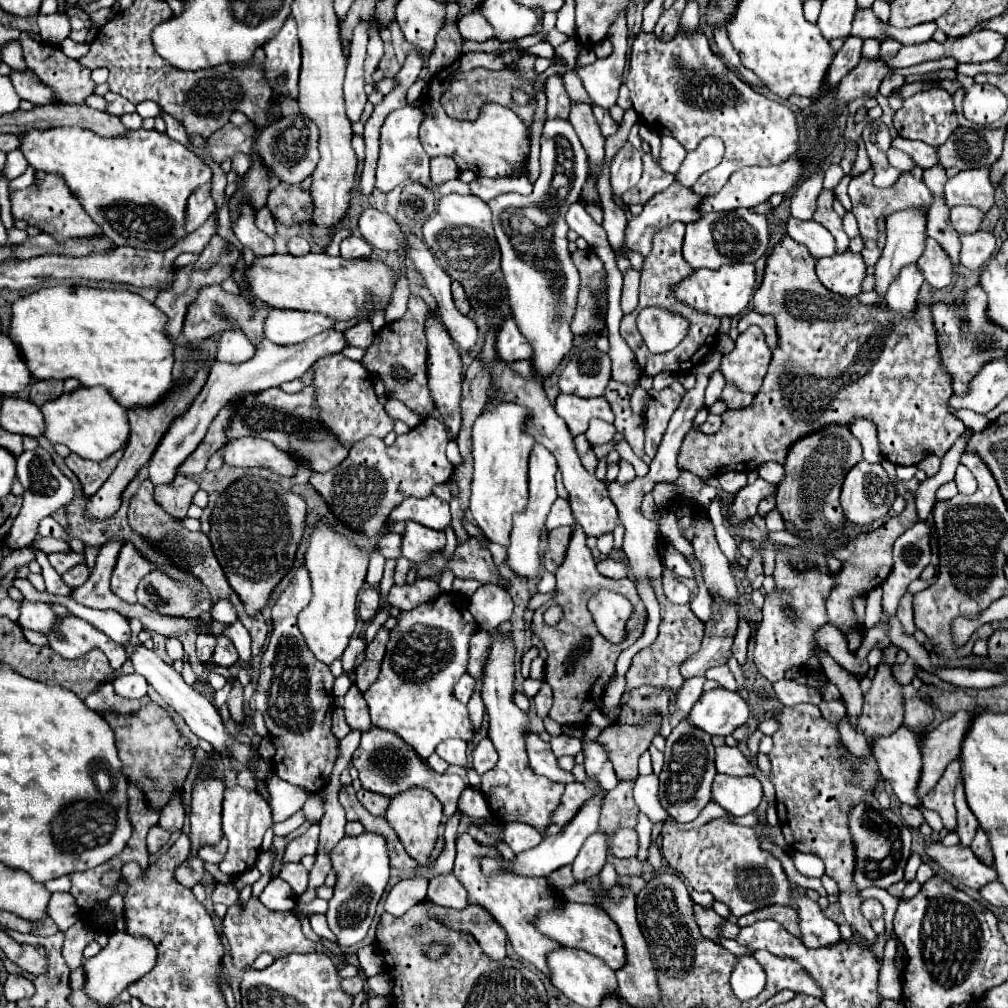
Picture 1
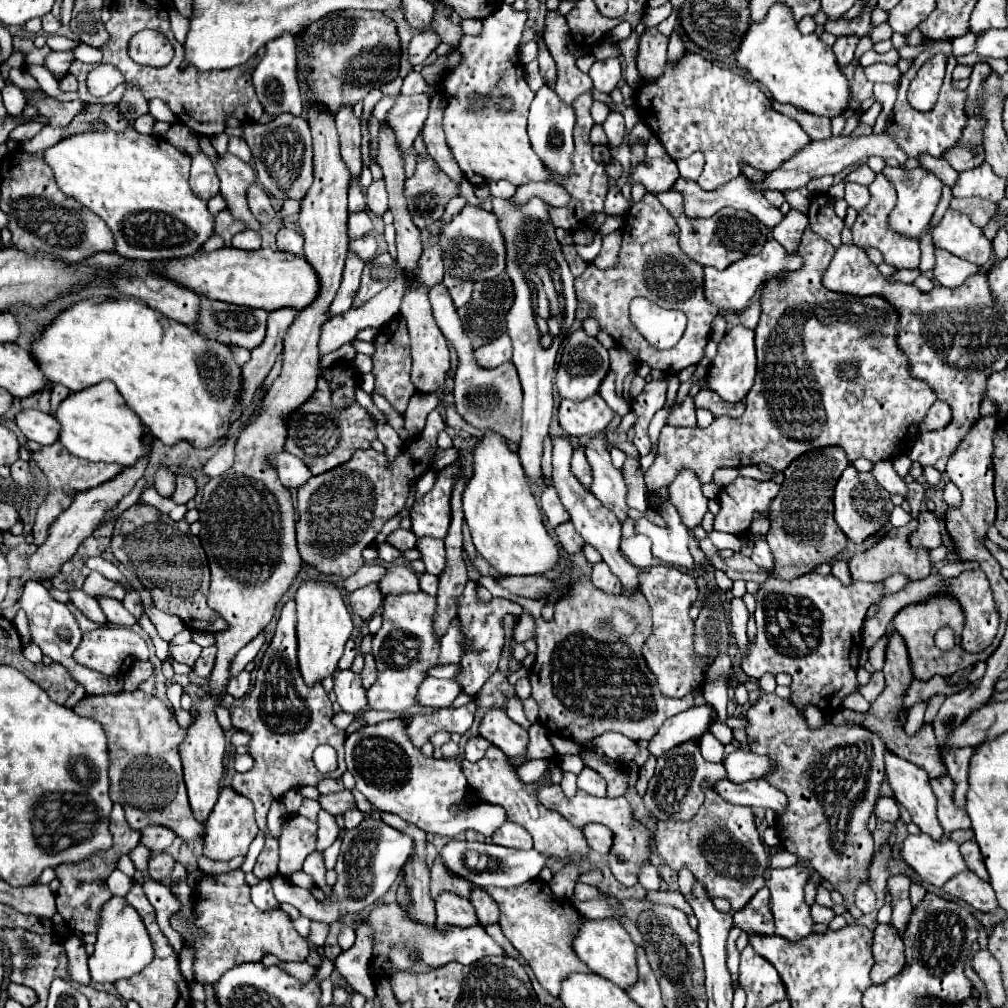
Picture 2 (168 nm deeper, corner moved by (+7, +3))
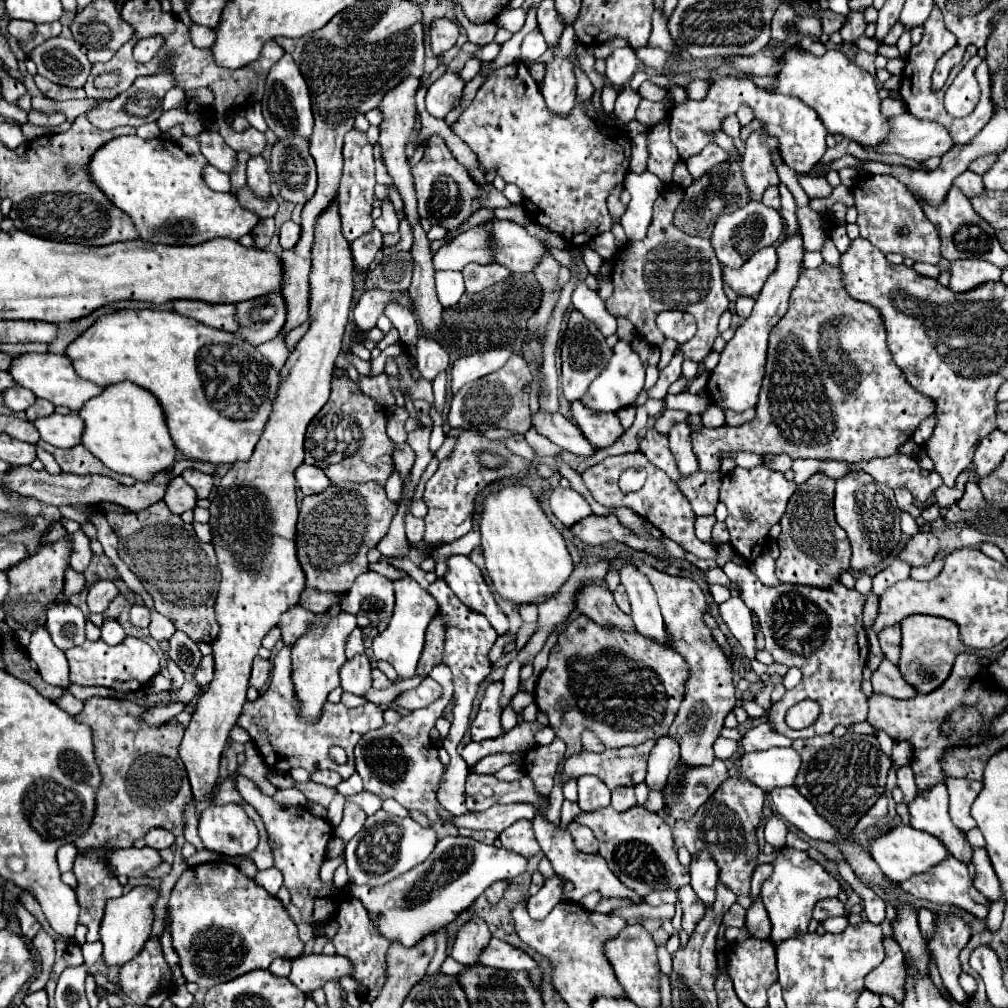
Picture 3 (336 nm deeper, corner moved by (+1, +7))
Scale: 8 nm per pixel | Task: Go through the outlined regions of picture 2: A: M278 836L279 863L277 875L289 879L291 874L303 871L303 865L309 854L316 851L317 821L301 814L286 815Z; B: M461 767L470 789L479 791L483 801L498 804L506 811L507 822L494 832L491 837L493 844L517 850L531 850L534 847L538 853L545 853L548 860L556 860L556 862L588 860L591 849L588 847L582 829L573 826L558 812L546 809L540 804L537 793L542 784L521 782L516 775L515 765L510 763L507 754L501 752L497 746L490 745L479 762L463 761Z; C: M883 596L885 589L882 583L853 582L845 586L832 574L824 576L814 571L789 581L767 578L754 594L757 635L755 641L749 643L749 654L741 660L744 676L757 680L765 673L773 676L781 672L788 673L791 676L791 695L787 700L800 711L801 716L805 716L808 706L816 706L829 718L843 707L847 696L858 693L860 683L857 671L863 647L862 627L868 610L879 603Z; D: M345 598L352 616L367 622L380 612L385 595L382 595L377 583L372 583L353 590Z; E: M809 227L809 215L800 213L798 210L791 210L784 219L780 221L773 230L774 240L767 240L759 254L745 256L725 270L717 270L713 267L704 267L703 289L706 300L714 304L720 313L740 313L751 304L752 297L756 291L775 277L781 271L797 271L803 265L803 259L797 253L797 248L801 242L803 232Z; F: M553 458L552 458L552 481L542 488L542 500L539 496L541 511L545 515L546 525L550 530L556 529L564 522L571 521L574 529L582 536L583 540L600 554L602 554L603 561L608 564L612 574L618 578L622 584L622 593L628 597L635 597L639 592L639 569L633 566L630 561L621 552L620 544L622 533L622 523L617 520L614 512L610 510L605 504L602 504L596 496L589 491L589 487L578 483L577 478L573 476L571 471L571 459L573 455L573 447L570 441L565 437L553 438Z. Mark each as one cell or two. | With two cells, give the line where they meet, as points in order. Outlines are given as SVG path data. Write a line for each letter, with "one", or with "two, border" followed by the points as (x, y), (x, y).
A: one
B: two, border (507, 821), (513, 821), (521, 825), (528, 832), (533, 846)
C: one
D: one
E: two, border (774, 240), (787, 253), (797, 253)
F: two, border (549, 483), (556, 489), (559, 499), (569, 513), (571, 520)

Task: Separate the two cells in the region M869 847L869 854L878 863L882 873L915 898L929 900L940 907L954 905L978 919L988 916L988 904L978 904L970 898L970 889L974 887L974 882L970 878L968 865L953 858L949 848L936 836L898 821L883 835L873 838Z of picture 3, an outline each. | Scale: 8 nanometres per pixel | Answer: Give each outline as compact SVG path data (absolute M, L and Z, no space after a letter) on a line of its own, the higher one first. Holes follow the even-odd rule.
M899 821L890 826L883 835L873 838L869 847L869 854L872 855L872 859L878 863L882 873L893 880L895 884L931 871L931 868L939 866L951 855L949 848L946 848L936 836L930 835L924 830L911 828L908 824Z
M952 855L947 860L944 860L943 863L939 864L939 866L931 868L931 871L901 882L899 886L907 893L914 895L915 898L929 900L929 902L939 904L940 907L954 905L957 908L961 908L961 910L968 911L968 913L973 914L978 919L985 919L990 910L988 904L978 904L978 902L974 902L970 898L970 889L974 887L974 882L970 878L968 865L953 858Z

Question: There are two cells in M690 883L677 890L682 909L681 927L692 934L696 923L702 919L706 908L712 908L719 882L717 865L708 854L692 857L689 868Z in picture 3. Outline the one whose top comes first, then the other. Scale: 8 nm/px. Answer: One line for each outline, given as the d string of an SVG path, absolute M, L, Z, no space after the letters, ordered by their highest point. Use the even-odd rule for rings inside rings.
M708 854L692 857L689 877L689 884L701 903L705 908L712 908L716 898L716 886L719 882L719 871L713 859Z
M686 884L685 886L677 890L678 902L680 902L680 908L682 909L682 923L681 927L686 933L692 934L693 928L696 927L696 923L702 919L706 908L701 903L700 898L696 896L692 886Z

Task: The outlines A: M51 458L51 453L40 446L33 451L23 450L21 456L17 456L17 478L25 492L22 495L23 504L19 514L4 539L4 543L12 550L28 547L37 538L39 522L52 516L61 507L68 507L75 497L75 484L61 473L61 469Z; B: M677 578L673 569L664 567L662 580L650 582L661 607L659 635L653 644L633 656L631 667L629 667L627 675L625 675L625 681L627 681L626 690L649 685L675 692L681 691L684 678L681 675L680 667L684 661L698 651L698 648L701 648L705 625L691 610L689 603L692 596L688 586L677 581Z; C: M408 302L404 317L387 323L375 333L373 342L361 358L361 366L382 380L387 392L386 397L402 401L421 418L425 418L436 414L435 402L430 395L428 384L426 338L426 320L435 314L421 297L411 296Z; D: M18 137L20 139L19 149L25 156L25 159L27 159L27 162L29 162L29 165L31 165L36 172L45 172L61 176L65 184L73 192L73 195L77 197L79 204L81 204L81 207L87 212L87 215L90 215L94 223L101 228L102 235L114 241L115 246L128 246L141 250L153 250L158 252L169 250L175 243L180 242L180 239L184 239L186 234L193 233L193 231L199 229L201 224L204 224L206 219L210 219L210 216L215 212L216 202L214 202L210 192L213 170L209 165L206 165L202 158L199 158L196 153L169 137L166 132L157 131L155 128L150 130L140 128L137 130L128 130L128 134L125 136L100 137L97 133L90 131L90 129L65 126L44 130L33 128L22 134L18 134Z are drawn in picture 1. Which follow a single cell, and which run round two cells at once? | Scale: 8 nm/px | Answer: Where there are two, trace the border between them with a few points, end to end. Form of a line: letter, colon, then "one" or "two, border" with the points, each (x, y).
A: one
B: two, border (662, 580), (662, 591), (672, 602), (688, 604)
C: one
D: two, border (209, 184), (202, 183), (186, 201), (183, 220), (185, 234)

